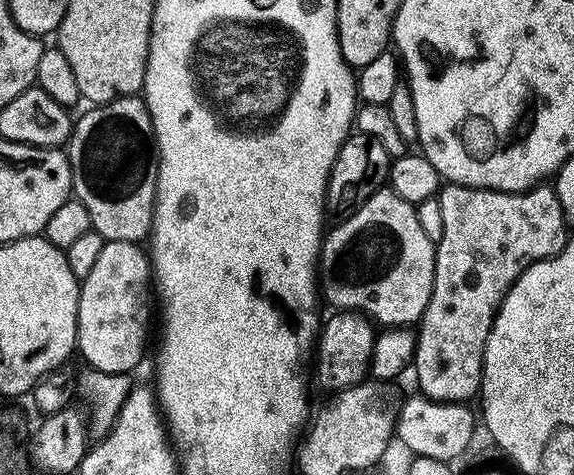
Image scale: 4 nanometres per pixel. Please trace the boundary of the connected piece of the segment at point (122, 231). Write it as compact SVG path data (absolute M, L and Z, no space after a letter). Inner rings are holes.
M139 94L121 95L119 99L92 105L87 108L89 111L85 113L81 119L75 120L72 137L66 144L66 154L70 165L72 166L72 195L74 199L84 206L84 211L88 214L91 230L96 231L105 241L122 241L135 243L137 241L147 240L152 230L152 215L156 212L156 177L160 174L160 164L158 162L158 152L156 149L156 134L152 132L152 118L148 112L148 106L145 105L143 98Z

